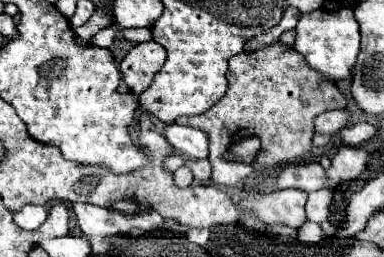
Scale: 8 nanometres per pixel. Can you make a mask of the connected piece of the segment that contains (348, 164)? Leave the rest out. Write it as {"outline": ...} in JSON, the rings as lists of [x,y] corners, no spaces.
{"outline":[[[343,145],[337,155],[331,159],[331,166],[326,170],[328,179],[338,185],[357,179],[367,168],[368,153],[357,147]]]}

